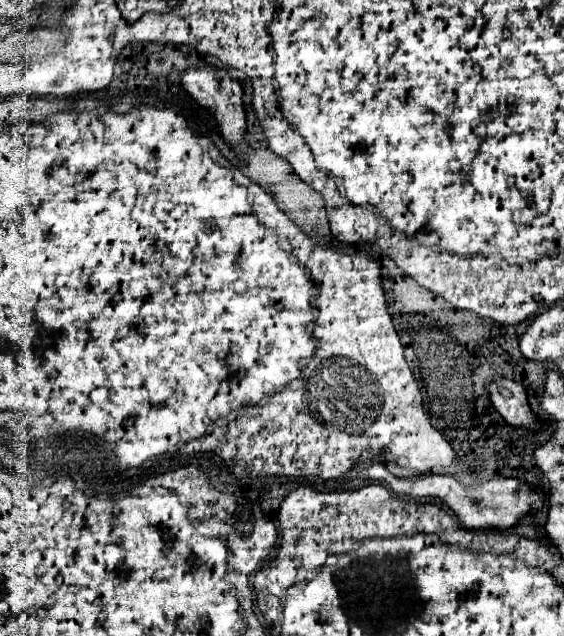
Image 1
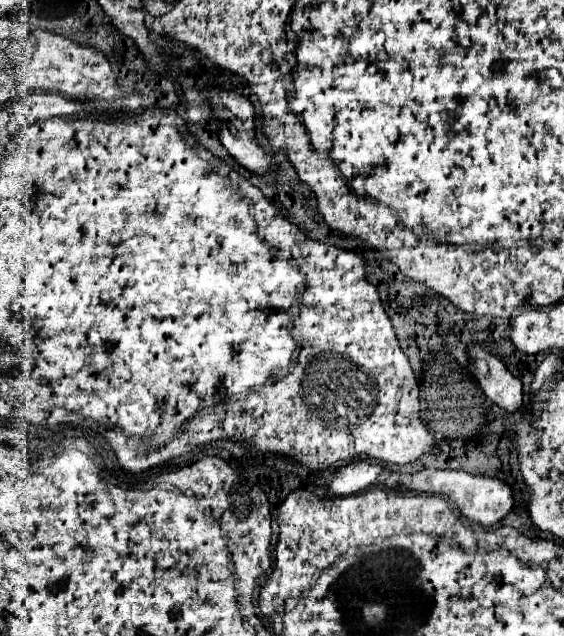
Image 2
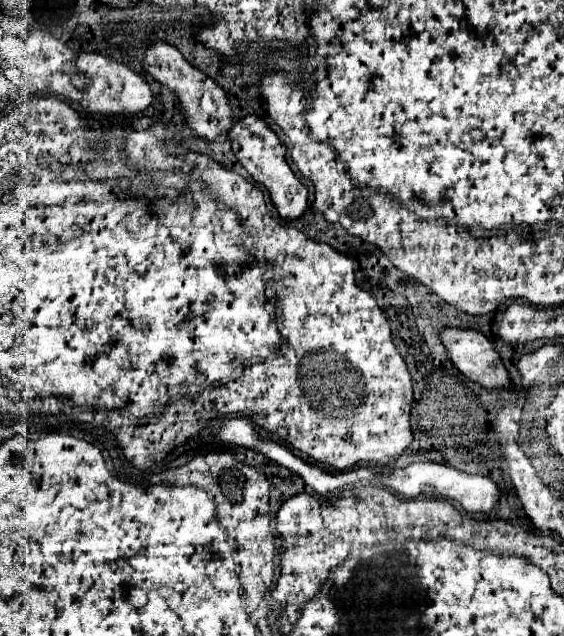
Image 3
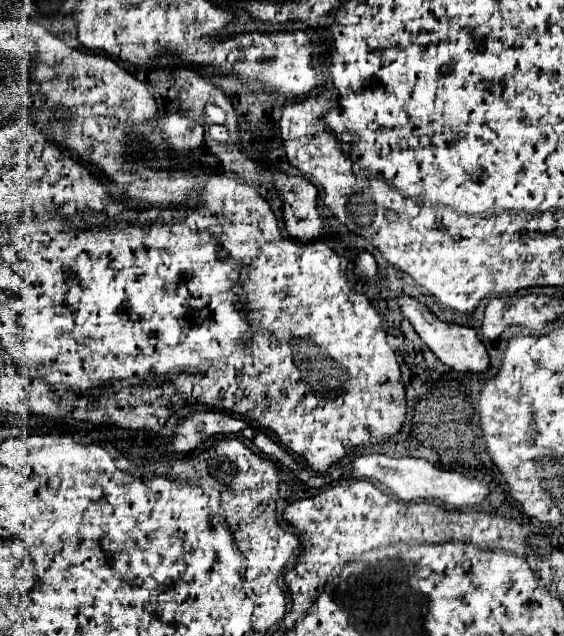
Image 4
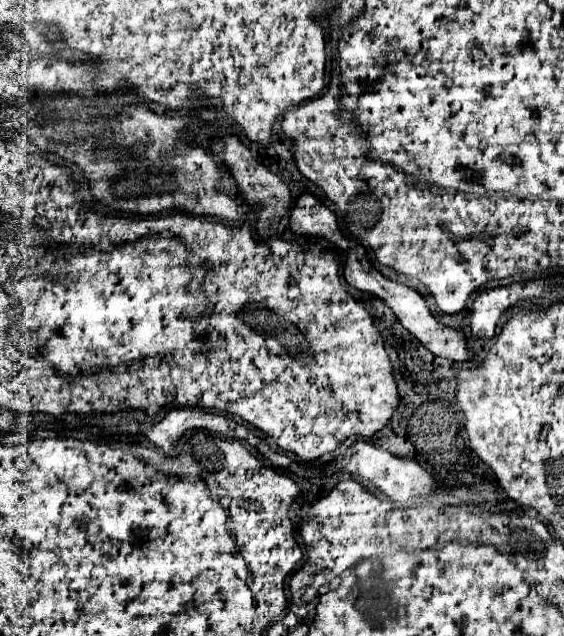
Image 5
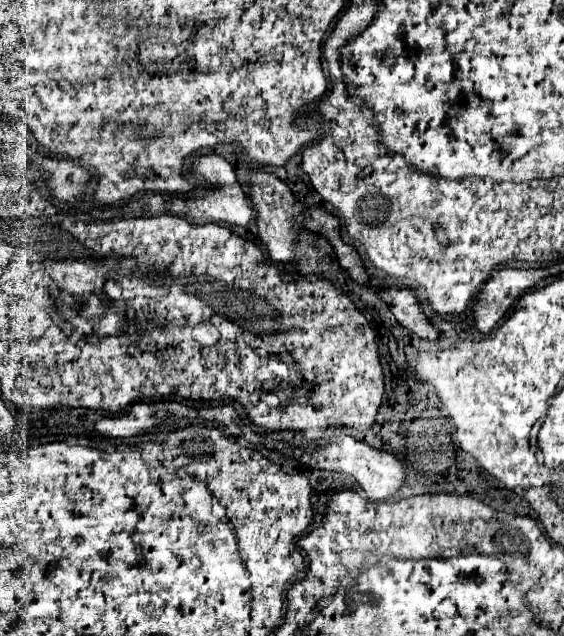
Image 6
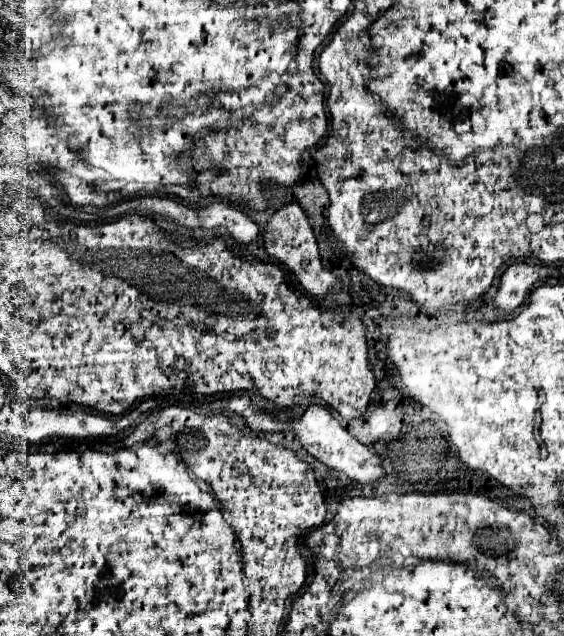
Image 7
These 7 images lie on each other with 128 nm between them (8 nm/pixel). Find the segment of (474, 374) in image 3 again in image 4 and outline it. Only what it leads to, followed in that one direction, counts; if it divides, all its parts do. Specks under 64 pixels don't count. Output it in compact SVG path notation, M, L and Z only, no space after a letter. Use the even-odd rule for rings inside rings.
M398 294L398 302L400 302L400 310L402 314L410 320L410 324L414 326L416 334L422 338L422 342L450 368L458 370L458 372L484 372L488 368L488 354L484 344L480 342L476 330L468 328L468 326L458 326L458 324L446 324L442 320L438 320L426 304L418 302L414 296L408 294Z

